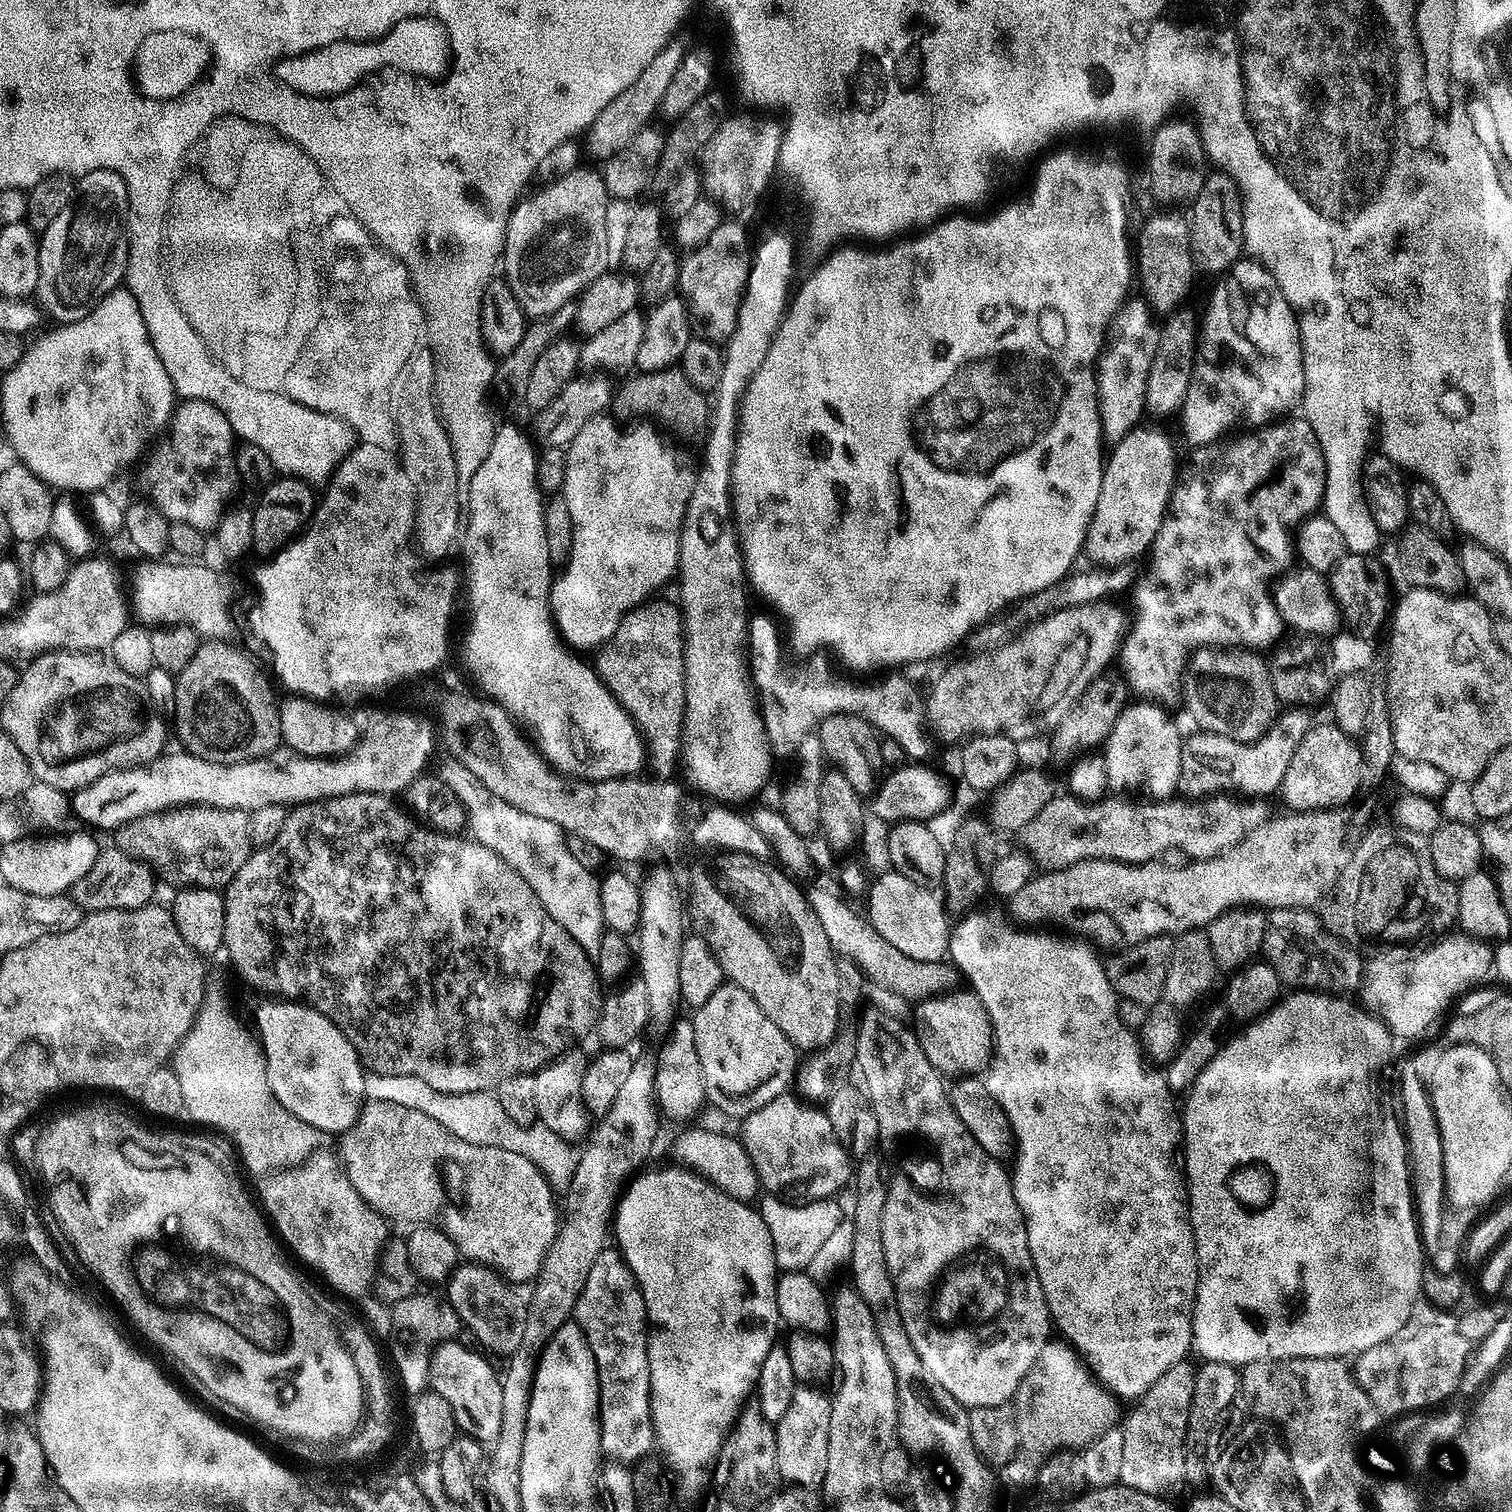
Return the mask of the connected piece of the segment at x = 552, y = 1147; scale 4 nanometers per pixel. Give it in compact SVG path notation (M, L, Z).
M367 1073L364 1078L364 1094L369 1101L386 1101L392 1105L405 1106L407 1109L427 1114L456 1137L470 1142L471 1145L494 1146L528 1158L534 1166L538 1166L540 1172L547 1178L548 1184L557 1193L566 1192L573 1182L578 1162L577 1151L573 1150L575 1147L539 1122L530 1127L518 1126L507 1117L506 1110L502 1109L502 1104L498 1102L493 1091L448 1095L434 1090L432 1086L419 1081L418 1078Z

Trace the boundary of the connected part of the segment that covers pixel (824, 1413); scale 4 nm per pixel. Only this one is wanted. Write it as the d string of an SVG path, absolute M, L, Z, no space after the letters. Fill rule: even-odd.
M798 1386L786 1414L775 1421L776 1445L778 1446L778 1470L780 1480L792 1486L819 1489L826 1478L826 1462L830 1447L829 1393L819 1392L816 1386ZM788 1480L788 1481L786 1481Z

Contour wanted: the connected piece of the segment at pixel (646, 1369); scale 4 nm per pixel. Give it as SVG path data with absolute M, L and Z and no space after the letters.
M619 1251L598 1254L586 1286L576 1303L574 1323L586 1334L586 1342L598 1366L600 1391L600 1450L609 1461L630 1466L657 1447L652 1420L648 1311L636 1287L634 1274Z

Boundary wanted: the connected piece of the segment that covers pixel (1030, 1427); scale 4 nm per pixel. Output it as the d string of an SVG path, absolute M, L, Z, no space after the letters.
M1050 1342L1046 1345L1014 1397L1014 1419L1020 1434L1020 1447L1025 1453L1080 1450L1118 1424L1117 1401L1090 1377L1075 1351L1060 1344Z

